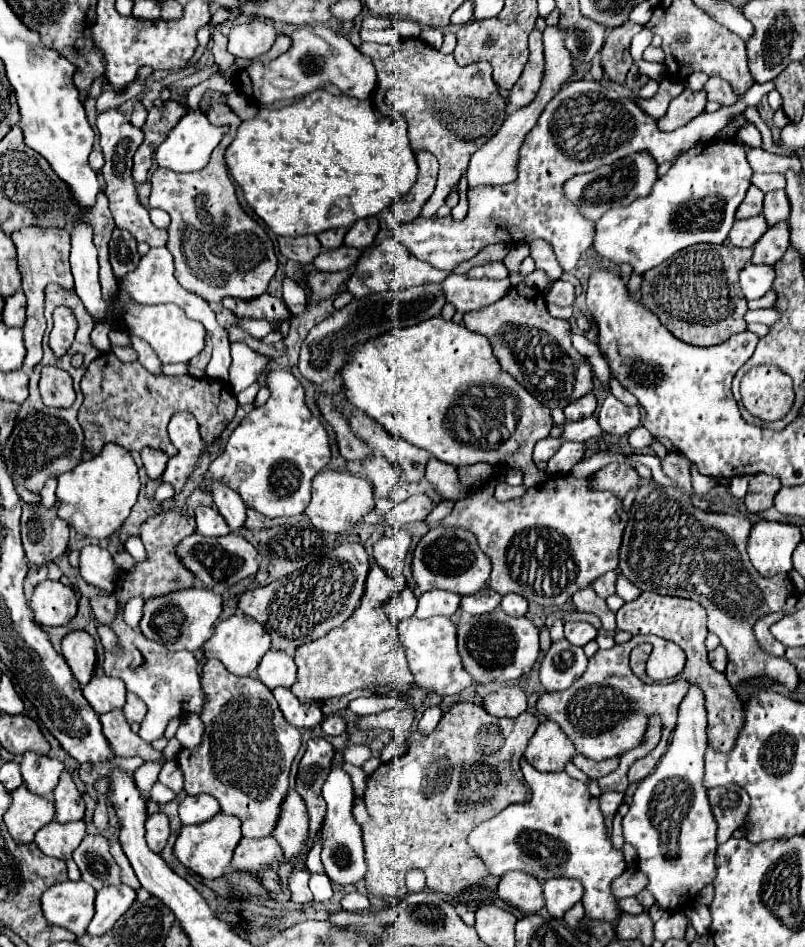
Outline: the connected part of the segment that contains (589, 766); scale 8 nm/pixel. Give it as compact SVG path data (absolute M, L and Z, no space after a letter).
M575 755L573 757L573 763L577 769L581 769L587 777L591 779L599 779L603 775L609 775L611 771L615 771L619 767L619 757L611 757L611 759L605 759L605 761L593 761L589 757L583 757L583 755Z

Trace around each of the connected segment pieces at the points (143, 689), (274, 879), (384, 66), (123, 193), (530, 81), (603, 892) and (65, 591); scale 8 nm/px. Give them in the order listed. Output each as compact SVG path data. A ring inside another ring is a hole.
M121 609L117 619L113 621L111 629L119 635L123 651L119 655L109 655L105 657L105 675L119 677L125 681L127 691L133 691L139 695L145 705L147 705L147 715L141 721L139 737L145 743L153 743L155 739L161 739L165 735L167 721L171 717L181 717L185 713L199 713L201 711L201 683L197 675L197 661L193 653L181 651L181 653L171 653L165 647L149 641L141 633L133 631L131 627L125 625L121 617Z
M273 837L241 839L231 861L231 869L245 875L257 875L267 891L279 895L281 877L277 869L281 867L281 863L283 863L283 851Z
M401 39L393 45L379 43L361 43L359 51L371 57L377 69L377 89L373 93L373 105L387 117L403 117L409 125L409 143L413 151L431 151L439 159L439 177L433 195L425 203L419 217L433 217L437 209L445 203L451 187L461 179L463 171L469 165L471 155L483 147L495 133L497 127L505 121L507 101L497 93L497 85L491 79L491 65L487 61L477 61L469 67L459 67L455 57L445 57L441 51L427 47L421 39Z
M119 107L107 109L107 111L97 115L97 129L99 129L99 135L101 135L101 151L103 151L103 157L105 157L105 165L101 169L101 175L105 179L105 195L109 199L109 209L113 213L115 225L119 229L127 229L137 241L145 241L151 247L163 247L167 243L167 231L153 227L153 223L149 221L149 211L137 201L135 183L133 183L133 177L131 177L133 153L143 143L143 131L135 129L125 119L125 115L119 111Z
M533 29L529 35L529 61L525 65L521 79L509 91L507 101L515 107L529 105L539 91L541 71L543 71L543 33Z
M521 759L521 771L533 791L531 799L525 803L509 805L499 815L477 825L469 833L471 849L481 857L481 861L485 863L489 873L495 877L501 877L509 871L523 871L527 875L537 877L539 881L545 881L551 877L579 879L585 887L585 915L591 919L615 921L619 915L619 907L617 907L615 897L611 895L611 881L625 871L627 863L623 859L623 853L615 851L611 839L607 839L605 817L599 811L597 799L589 795L585 783L569 777L565 771L541 773L541 771L533 769L525 759Z
M43 581L33 589L29 601L35 621L43 627L67 625L77 613L77 595L61 581Z

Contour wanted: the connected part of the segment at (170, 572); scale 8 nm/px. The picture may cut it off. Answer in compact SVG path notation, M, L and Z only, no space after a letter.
M169 511L169 513L159 513L155 517L149 517L141 525L141 541L145 545L147 559L137 561L133 569L121 573L121 577L117 579L117 587L113 591L117 603L123 607L133 597L141 597L141 599L147 601L147 599L153 599L153 597L161 597L161 595L167 595L167 593L177 593L177 591L193 587L195 577L183 565L183 561L179 559L175 549L185 537L193 535L195 531L197 531L195 519L189 517L189 515L183 515L183 513Z

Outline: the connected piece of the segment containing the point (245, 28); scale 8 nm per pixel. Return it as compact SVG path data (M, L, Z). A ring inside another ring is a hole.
M249 21L239 23L229 33L229 53L239 59L257 59L263 57L275 43L277 31L271 23Z

